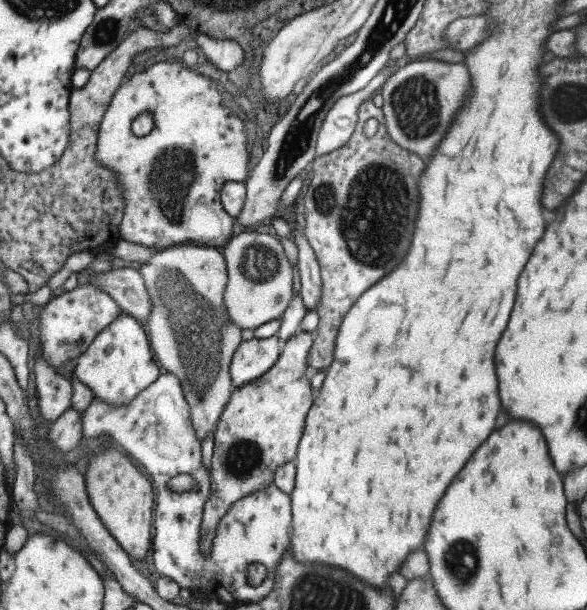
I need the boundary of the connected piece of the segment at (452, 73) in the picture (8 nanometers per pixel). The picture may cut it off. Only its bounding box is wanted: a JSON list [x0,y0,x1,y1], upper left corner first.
[378,60,471,161]

